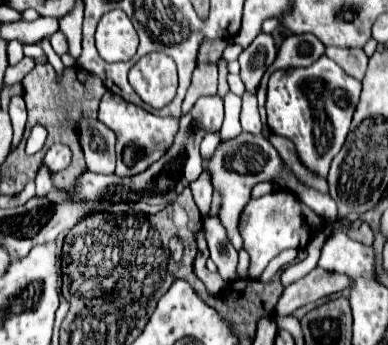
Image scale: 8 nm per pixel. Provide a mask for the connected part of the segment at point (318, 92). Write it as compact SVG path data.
M328 56L318 58L308 68L286 68L272 74L268 82L268 128L296 144L300 160L320 176L328 174L332 158L344 146L350 122L358 106L362 82L348 76Z

